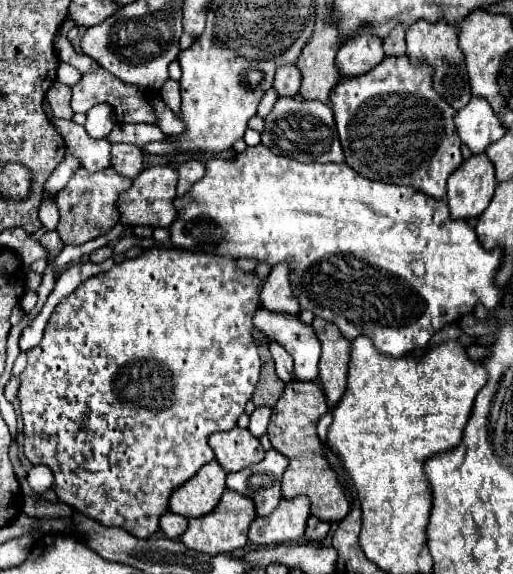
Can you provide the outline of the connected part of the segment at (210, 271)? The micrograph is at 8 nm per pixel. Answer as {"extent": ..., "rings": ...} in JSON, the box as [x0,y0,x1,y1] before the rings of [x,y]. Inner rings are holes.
{"extent":[19,247,261,539],"rings":[[[151,247],[135,259],[127,259],[119,265],[113,265],[109,271],[99,273],[83,281],[69,297],[61,299],[49,317],[43,339],[37,347],[27,351],[27,367],[19,375],[19,399],[21,415],[25,425],[23,449],[27,459],[33,465],[47,465],[53,475],[53,491],[57,497],[71,505],[73,509],[85,513],[91,519],[107,527],[123,527],[127,533],[147,539],[159,529],[159,517],[167,511],[167,499],[175,487],[191,479],[205,463],[213,459],[213,449],[207,443],[207,437],[213,431],[227,431],[237,425],[239,415],[245,409],[245,403],[251,399],[255,385],[259,381],[261,359],[253,339],[251,317],[259,307],[259,279],[257,275],[243,273],[235,267],[233,259],[215,257],[207,253],[193,253],[173,247]]]}

